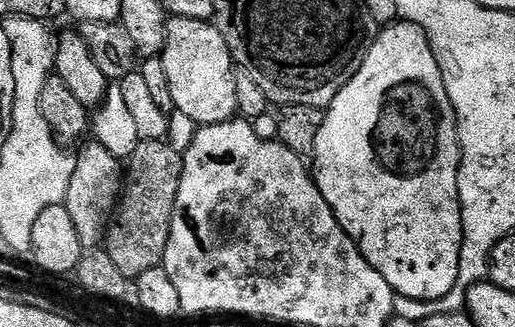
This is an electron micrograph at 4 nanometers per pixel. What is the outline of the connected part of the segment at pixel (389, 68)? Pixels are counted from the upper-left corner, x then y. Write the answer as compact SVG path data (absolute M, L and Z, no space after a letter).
M391 24L381 31L378 39L367 45L362 56L360 68L344 84L342 91L325 107L320 136L316 136L316 144L312 155L312 177L320 188L324 200L332 208L340 228L348 232L350 239L360 248L364 260L388 280L395 295L409 298L411 302L439 302L452 288L458 285L460 272L460 248L462 247L462 205L458 191L458 169L462 159L462 149L458 143L458 121L454 115L452 104L448 100L448 92L444 88L444 76L440 72L440 64L436 64L436 56L426 40L425 34L417 26L409 24Z

